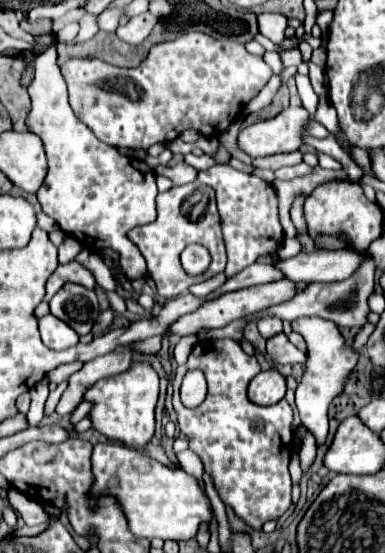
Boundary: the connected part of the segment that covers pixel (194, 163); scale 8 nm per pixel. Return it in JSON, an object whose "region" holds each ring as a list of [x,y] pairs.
{"region":[[[188,153],[184,155],[184,160],[198,171],[209,169],[217,164],[214,158],[207,154],[196,156],[192,153]]]}

